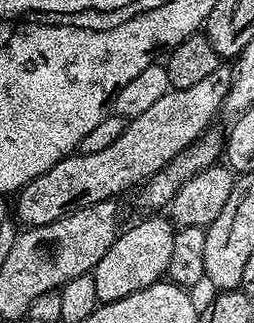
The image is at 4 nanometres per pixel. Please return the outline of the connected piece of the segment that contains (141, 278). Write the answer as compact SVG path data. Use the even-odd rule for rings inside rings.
M149 214L146 220L133 224L122 231L117 240L99 258L91 275L95 282L95 294L101 304L110 304L119 298L127 298L147 286L158 283L168 273L171 262L171 242L175 225L161 214ZM162 216L162 217L161 217Z

